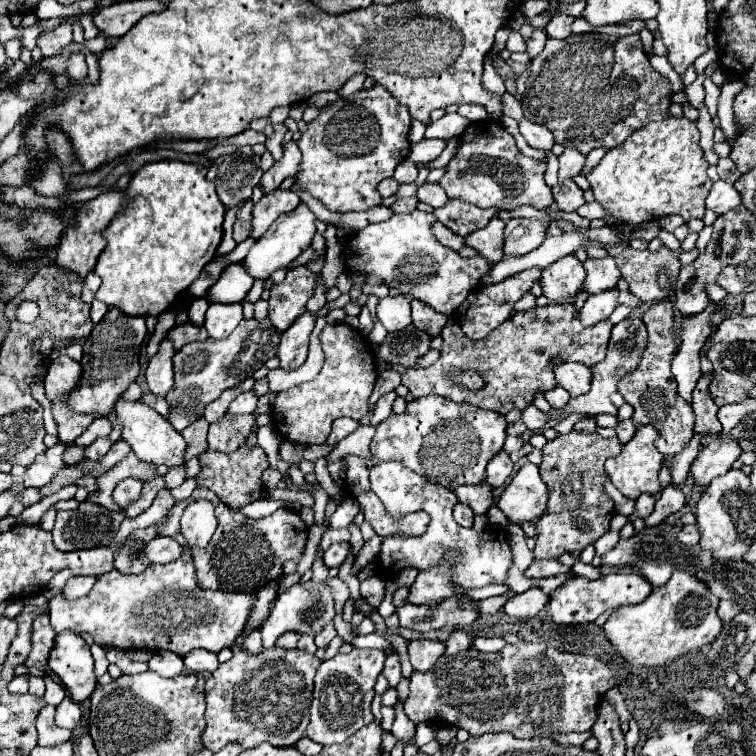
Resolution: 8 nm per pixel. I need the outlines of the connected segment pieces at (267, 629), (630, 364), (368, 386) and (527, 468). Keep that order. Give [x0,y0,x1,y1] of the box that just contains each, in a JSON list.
[[262,584,334,648],[560,318,648,418],[272,324,376,446],[498,462,546,524]]

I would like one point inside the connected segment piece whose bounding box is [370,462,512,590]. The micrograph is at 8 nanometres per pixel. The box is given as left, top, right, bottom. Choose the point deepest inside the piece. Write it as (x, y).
(487, 559)

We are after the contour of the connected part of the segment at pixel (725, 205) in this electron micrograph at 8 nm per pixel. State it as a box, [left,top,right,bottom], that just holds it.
[706,180,742,214]

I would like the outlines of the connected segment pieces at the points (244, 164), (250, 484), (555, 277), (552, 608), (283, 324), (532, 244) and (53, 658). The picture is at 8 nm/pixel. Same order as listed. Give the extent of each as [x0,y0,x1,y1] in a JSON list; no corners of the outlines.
[[206,152,260,208],[196,448,268,508],[542,254,584,304],[546,574,652,626],[268,264,312,332],[506,218,552,256],[48,630,94,702]]

